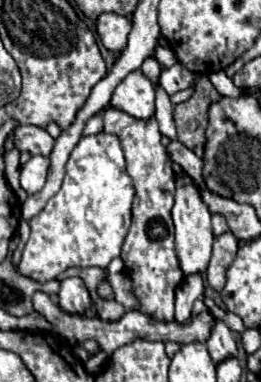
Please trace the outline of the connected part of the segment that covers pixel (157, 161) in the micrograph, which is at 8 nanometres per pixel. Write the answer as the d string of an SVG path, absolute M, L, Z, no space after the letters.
M108 109L102 113L104 131L120 137L120 145L126 157L128 175L134 179L136 195L132 203L132 225L122 245L122 261L126 273L132 279L134 293L140 299L142 313L172 321L174 319L174 291L184 279L180 269L176 249L174 249L174 225L170 209L174 205L174 171L168 149L162 145L162 135L158 131L156 119L134 119L124 111Z

